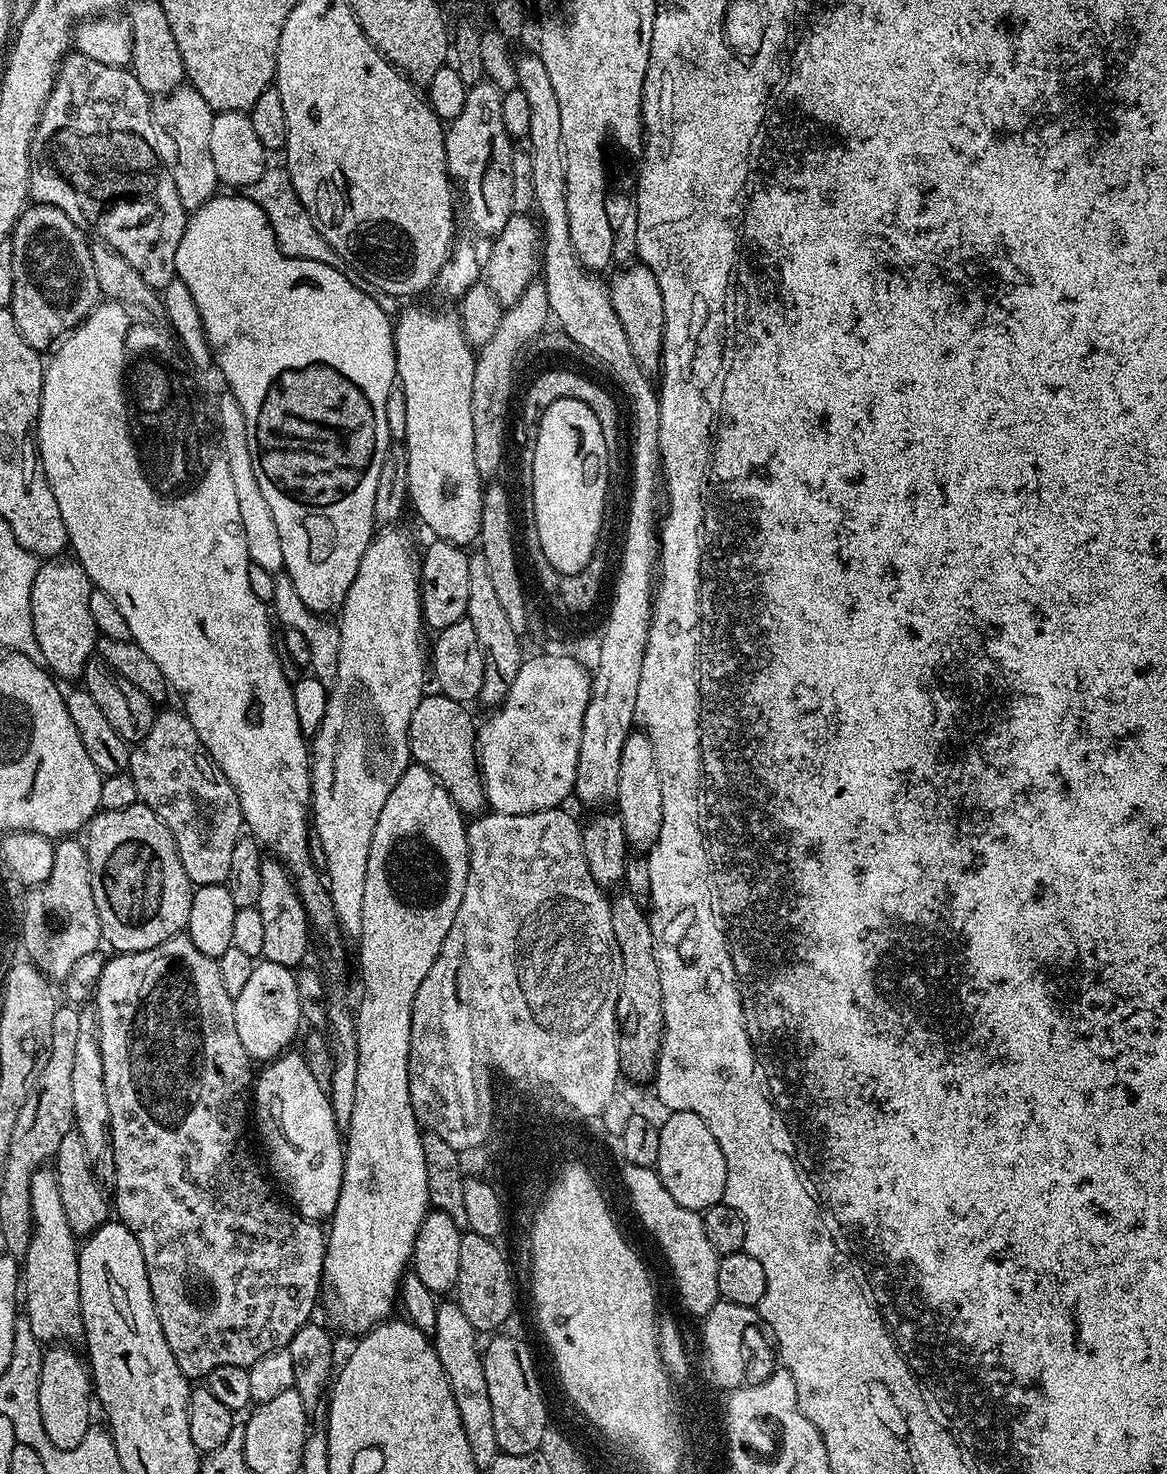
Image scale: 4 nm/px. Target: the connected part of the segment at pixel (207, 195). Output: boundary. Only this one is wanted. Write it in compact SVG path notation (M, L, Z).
M191 86L177 87L165 96L168 96L165 100L160 100L157 104L155 101L154 104L152 143L164 163L164 169L170 178L174 178L185 209L195 210L205 201L211 200L218 188L214 160L210 158L210 126L214 113L202 94L198 94Z

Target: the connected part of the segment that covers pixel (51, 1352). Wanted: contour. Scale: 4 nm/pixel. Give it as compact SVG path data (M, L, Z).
M52 1346L42 1358L42 1378L38 1382L38 1409L46 1438L58 1450L74 1450L90 1431L88 1424L88 1396L90 1400L90 1376L81 1362L64 1346Z

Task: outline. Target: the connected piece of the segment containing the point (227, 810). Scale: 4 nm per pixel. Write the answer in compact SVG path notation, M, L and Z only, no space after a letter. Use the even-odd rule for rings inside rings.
M161 711L157 715L154 726L150 730L150 734L146 734L146 738L142 738L139 744L135 745L128 753L128 775L134 778L134 786L138 786L138 794L140 795L139 803L145 804L150 810L154 810L154 814L158 814L158 818L170 830L170 834L174 838L174 842L178 846L178 854L182 858L182 866L186 870L186 874L190 878L193 886L201 884L223 884L227 885L228 875L230 874L230 861L234 855L234 842L238 835L238 831L244 824L244 815L240 809L240 799L238 794L230 786L230 782L226 778L226 774L222 774L222 770L212 761L212 755L208 752L208 748L200 741L198 734L194 730L194 726L184 715L183 711L176 712Z

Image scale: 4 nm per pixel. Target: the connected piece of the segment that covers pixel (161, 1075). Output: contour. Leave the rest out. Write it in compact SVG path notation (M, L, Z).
M184 934L170 938L150 950L125 952L111 958L113 960L109 959L101 970L101 976L95 979L94 1017L96 1041L100 1044L102 1056L106 1106L110 1106L116 1167L114 1212L120 1215L117 1216L119 1223L125 1224L134 1238L138 1238L138 1246L142 1246L142 1258L146 1262L146 1274L150 1278L158 1322L162 1322L162 1334L166 1334L166 1342L170 1342L170 1350L175 1354L185 1376L207 1377L208 1372L219 1364L248 1369L258 1362L258 1358L287 1349L300 1327L313 1319L312 1307L318 1304L322 1292L326 1232L317 1221L308 1220L296 1211L283 1195L276 1196L269 1173L260 1169L250 1149L240 1148L244 1144L244 1131L248 1128L250 1116L250 1096L244 1091L253 1087L254 1061L246 1054L246 1046L242 1046L238 1038L238 1030L234 1026L234 997L226 994L226 986L222 986L219 963L213 957L202 954L202 950L198 950L198 946L194 946L194 942Z

